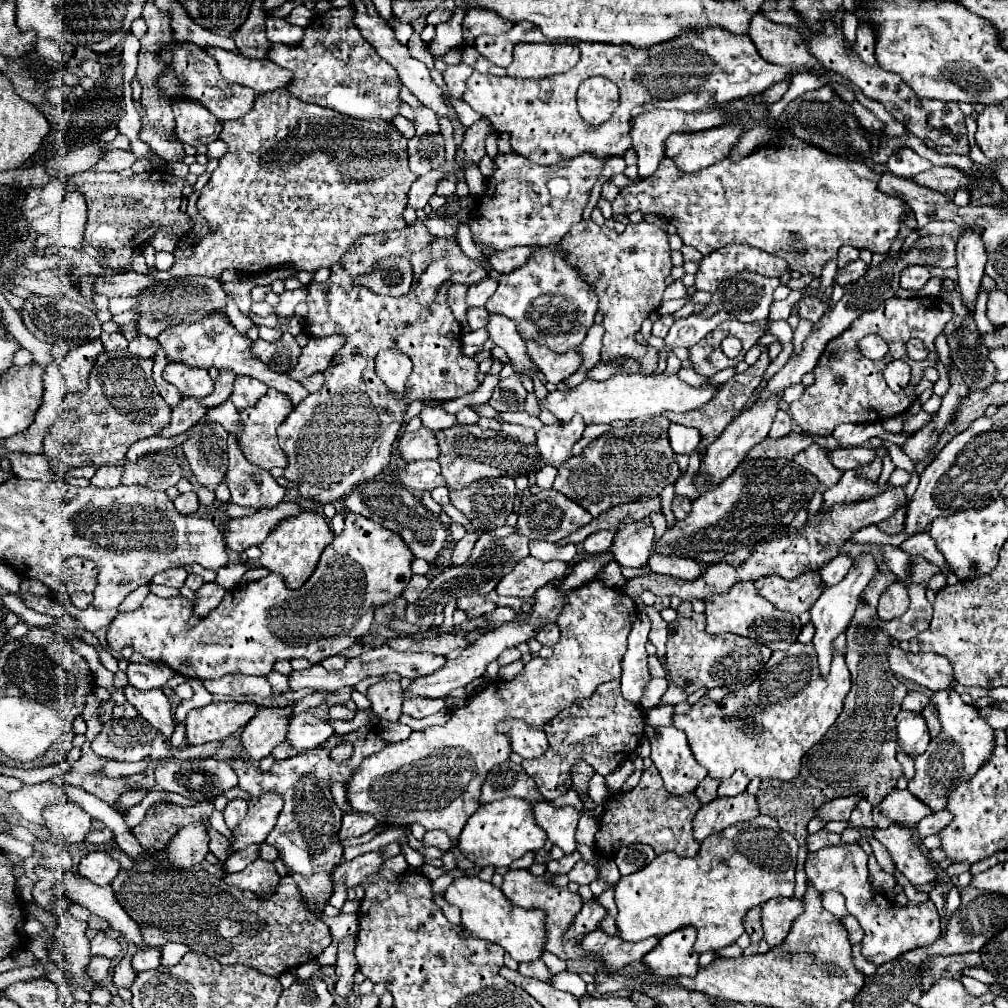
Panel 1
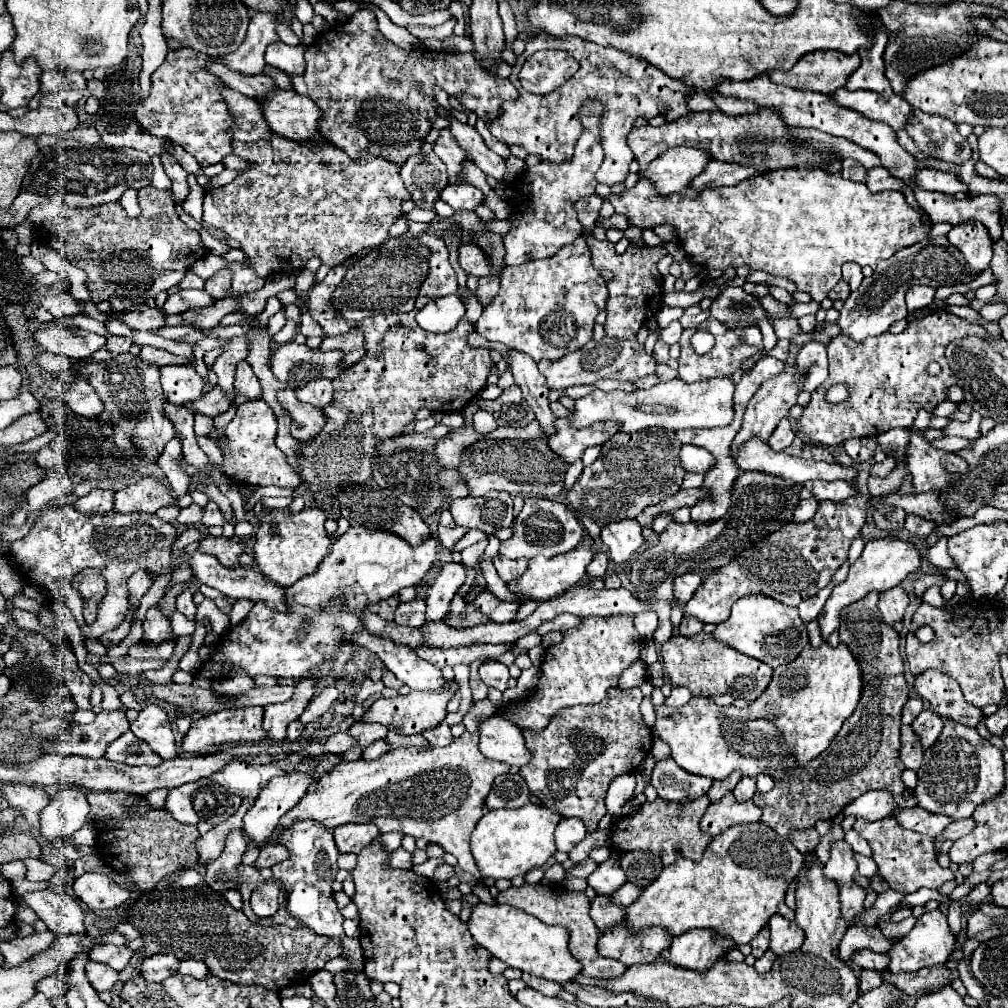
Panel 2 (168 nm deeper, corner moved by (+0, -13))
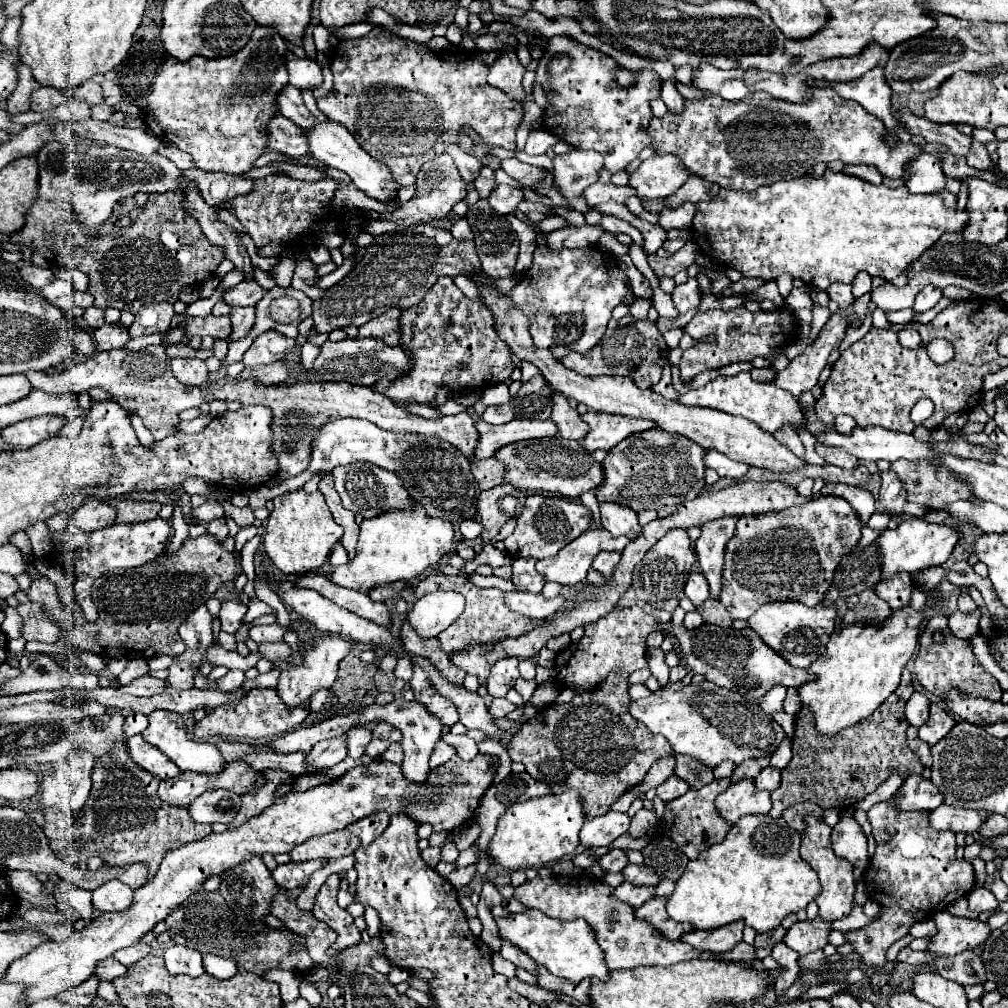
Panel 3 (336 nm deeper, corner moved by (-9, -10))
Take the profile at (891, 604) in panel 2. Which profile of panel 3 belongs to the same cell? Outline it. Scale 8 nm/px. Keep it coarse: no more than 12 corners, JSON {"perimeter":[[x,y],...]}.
{"perimeter":[[899,573],[875,593],[899,611],[911,601],[913,579]]}

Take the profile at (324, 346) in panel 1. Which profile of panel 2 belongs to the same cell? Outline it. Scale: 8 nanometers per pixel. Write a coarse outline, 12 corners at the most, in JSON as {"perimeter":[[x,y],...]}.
{"perimeter":[[358,328],[326,336],[322,350],[344,350],[344,366],[366,354],[364,334]]}

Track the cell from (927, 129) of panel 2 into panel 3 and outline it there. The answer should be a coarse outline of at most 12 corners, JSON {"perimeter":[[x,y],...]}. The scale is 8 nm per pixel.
{"perimeter":[[973,139],[967,165],[993,169],[985,145]]}

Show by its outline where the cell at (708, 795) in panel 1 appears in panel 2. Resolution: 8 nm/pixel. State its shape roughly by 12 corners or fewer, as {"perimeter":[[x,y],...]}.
{"perimeter":[[738,772],[730,778],[714,780],[708,790],[710,800],[718,802],[726,792],[734,790],[740,782]]}

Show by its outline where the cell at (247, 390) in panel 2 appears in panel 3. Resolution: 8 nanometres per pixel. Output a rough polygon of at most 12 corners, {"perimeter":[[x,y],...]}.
{"perimeter":[[265,331],[245,351],[249,369],[285,357],[295,339]]}

